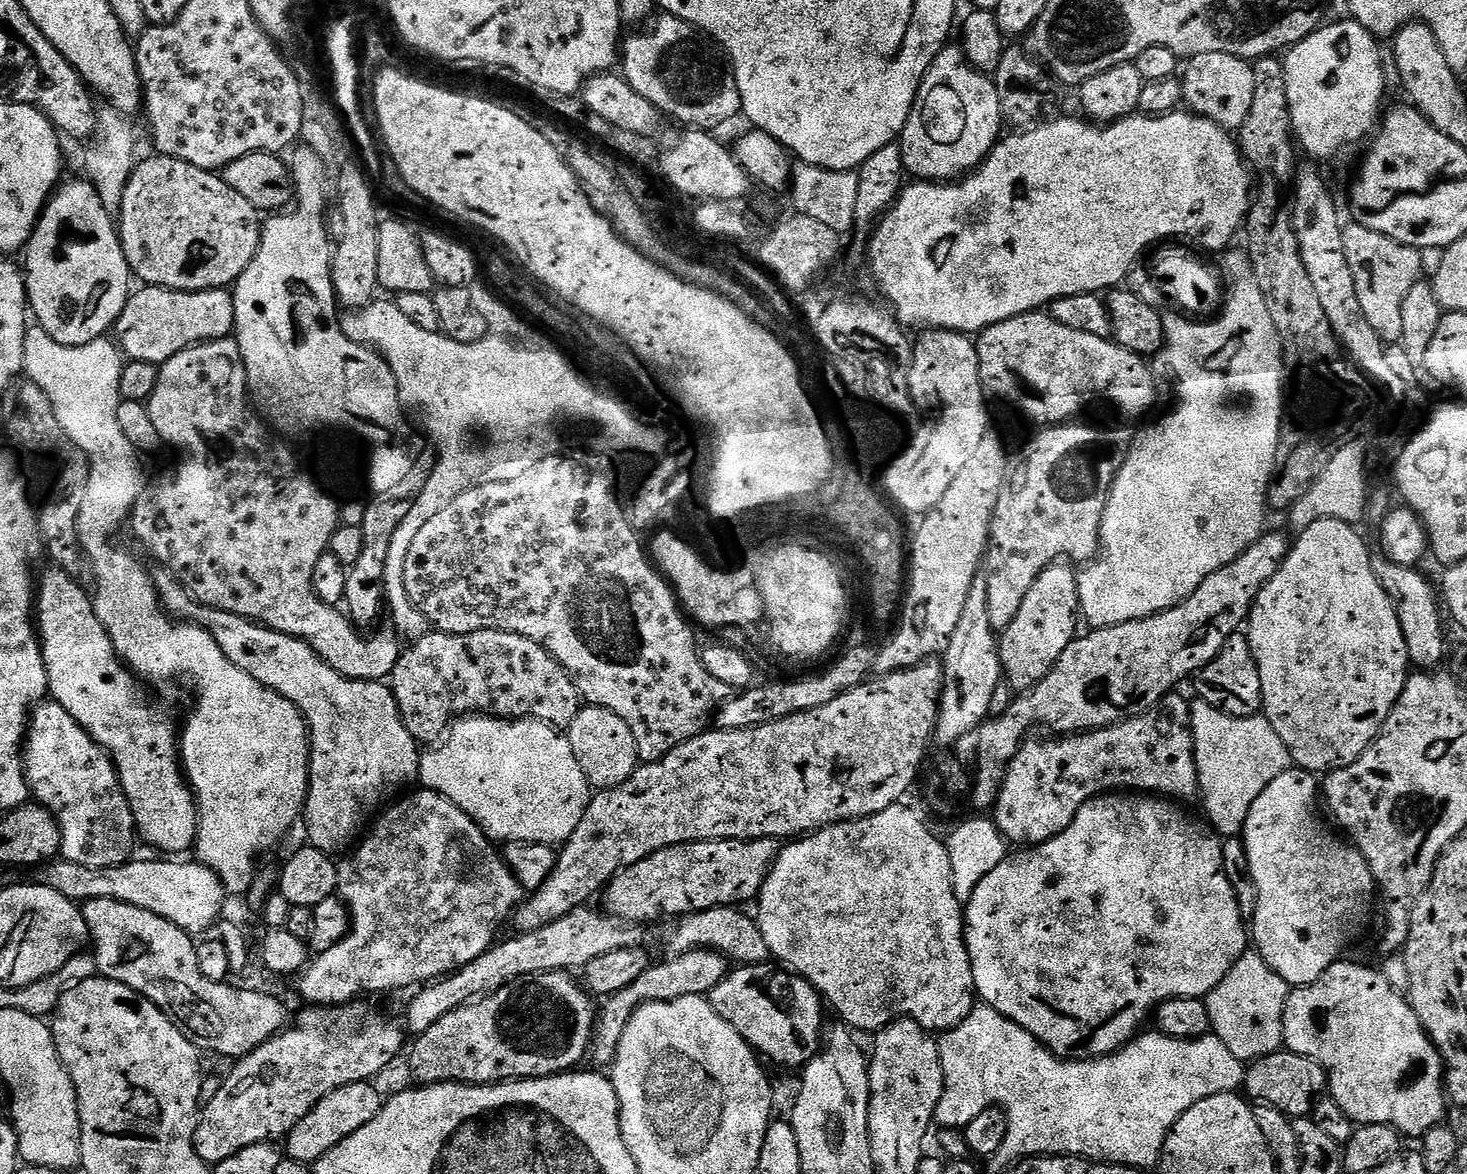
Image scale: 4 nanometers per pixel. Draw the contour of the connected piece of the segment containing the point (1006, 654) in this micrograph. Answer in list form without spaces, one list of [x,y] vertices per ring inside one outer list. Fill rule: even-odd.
[[[1064,562],[1051,564],[1036,579],[1034,586],[1030,586],[1026,598],[1022,598],[1022,606],[1018,606],[1018,614],[1014,614],[1010,626],[1006,626],[1006,630],[999,633],[1000,667],[1007,683],[1011,684],[1013,689],[1027,690],[1035,686],[1054,666],[1054,662],[1062,658],[1062,650],[1066,650],[1066,646],[1070,646],[1070,642],[1078,635],[1076,616],[1078,620],[1081,615],[1078,582],[1076,581],[1078,572],[1075,567],[1072,569],[1067,566],[1072,567]]]

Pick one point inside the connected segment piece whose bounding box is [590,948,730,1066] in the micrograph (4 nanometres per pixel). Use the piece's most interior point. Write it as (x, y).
(698, 972)

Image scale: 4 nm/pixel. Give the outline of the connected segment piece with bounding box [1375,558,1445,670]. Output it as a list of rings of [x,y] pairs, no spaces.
[[[1387,558],[1377,559],[1375,565],[1378,582],[1382,582],[1382,590],[1388,592],[1394,610],[1398,614],[1398,622],[1402,626],[1402,638],[1406,638],[1409,661],[1420,670],[1432,670],[1443,665],[1440,663],[1444,660],[1445,617],[1442,615],[1442,604],[1433,582],[1420,572],[1419,567],[1398,566]]]

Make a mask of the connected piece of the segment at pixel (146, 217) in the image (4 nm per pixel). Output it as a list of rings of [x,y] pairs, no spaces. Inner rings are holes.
[[[152,154],[149,160],[141,159],[136,167],[133,168],[132,177],[126,186],[124,205],[118,213],[120,245],[126,254],[128,271],[132,273],[137,281],[140,280],[139,283],[141,285],[154,288],[169,288],[175,292],[201,292],[211,288],[228,288],[235,285],[238,277],[246,270],[246,266],[250,266],[256,251],[260,249],[261,227],[261,213],[257,212],[254,206],[250,206],[250,202],[246,202],[246,198],[242,198],[242,194],[238,194],[238,190],[234,190],[234,186],[227,184],[224,181],[223,175],[207,172],[198,166],[190,166],[190,162],[175,160],[173,156],[161,156],[159,154]]]

